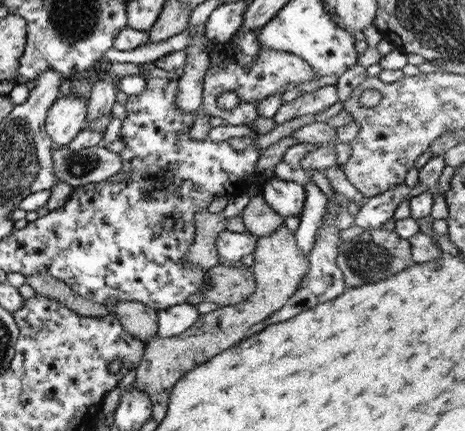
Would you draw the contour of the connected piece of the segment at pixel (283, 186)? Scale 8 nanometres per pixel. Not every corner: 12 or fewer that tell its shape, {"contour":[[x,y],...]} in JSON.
{"contour":[[261,177],[260,195],[278,215],[302,212],[299,184]]}

